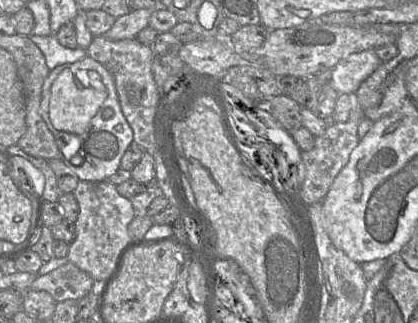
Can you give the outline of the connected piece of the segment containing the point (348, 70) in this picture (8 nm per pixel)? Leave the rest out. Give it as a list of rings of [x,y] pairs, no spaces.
[[[375,49],[353,53],[332,68],[331,85],[339,94],[355,93],[381,63]]]

